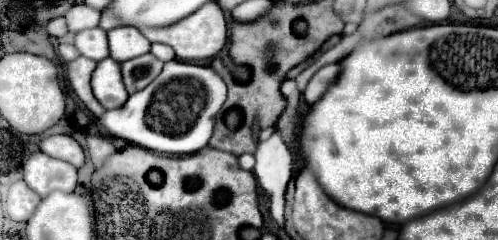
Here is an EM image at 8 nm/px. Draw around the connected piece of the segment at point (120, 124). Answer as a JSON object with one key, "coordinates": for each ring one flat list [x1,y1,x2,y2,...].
{"coordinates":[[166,61,162,73,142,91,112,111,104,111,98,123,112,137,126,139,150,151,168,155,190,155,204,149,212,137,214,117,226,101,226,83,206,65]]}

